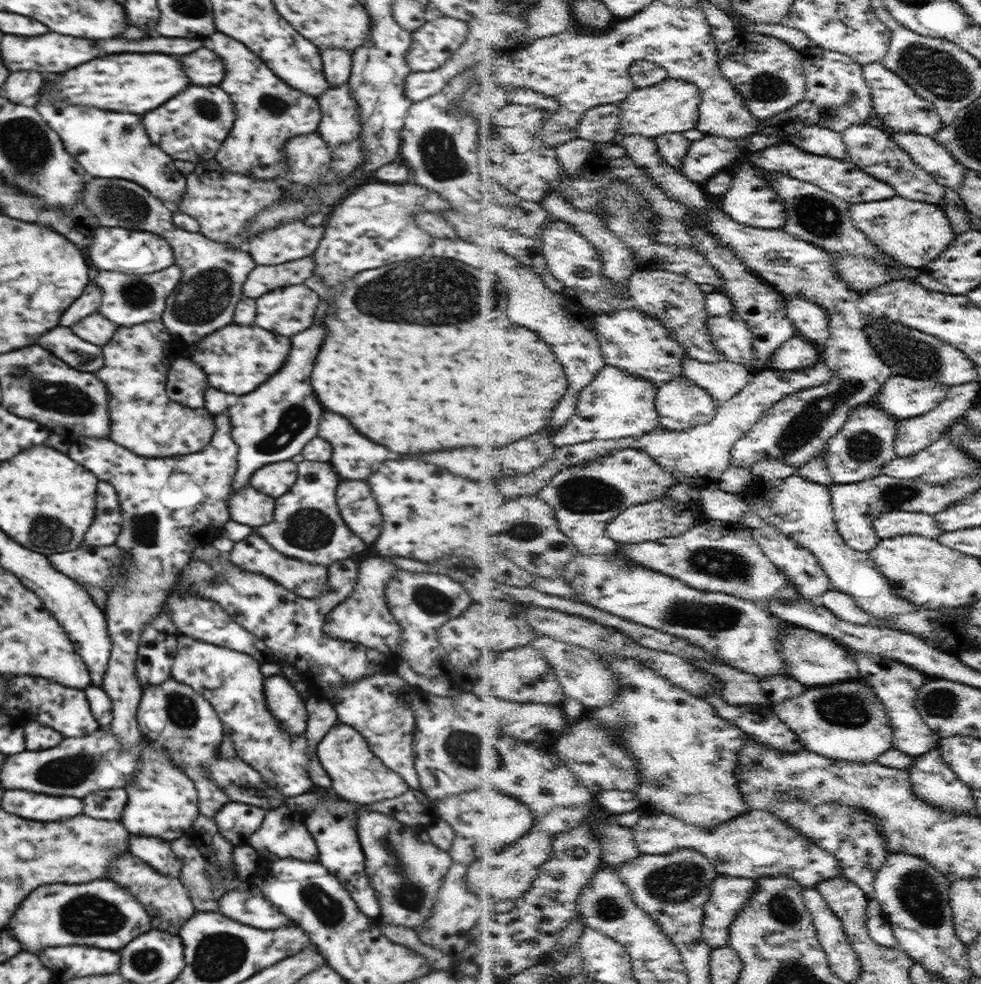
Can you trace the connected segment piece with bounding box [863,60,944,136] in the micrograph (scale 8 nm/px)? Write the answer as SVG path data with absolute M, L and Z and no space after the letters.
M884 60L863 67L868 84L872 88L872 95L875 98L875 112L885 120L887 128L900 132L915 132L924 136L935 136L942 130L944 124L942 117L935 109L935 105L919 96L912 85L904 80L904 77L888 68Z

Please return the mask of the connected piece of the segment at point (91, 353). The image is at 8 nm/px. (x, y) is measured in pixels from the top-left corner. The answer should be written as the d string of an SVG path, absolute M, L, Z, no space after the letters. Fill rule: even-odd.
M54 328L40 336L38 344L80 372L96 372L104 366L102 348L80 340L70 328Z

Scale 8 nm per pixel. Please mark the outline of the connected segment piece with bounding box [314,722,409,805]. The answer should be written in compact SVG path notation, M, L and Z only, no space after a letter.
M342 722L336 723L326 733L326 736L317 744L314 756L317 756L320 761L320 766L324 768L324 772L328 774L328 778L332 780L331 788L334 794L344 800L359 805L370 805L376 802L381 802L387 799L396 798L406 793L408 784L400 775L388 769L382 761L371 751L367 740L355 729Z

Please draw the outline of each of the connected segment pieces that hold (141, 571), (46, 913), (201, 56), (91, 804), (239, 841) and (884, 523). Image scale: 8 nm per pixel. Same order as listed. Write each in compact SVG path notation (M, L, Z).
M218 414L214 422L216 422L216 432L212 436L212 442L209 442L198 454L152 460L152 458L142 458L137 454L130 454L127 448L118 446L109 438L84 438L84 454L82 454L82 442L78 440L76 444L70 446L70 452L68 452L68 456L72 460L76 460L78 464L84 464L92 474L96 474L98 480L110 482L116 488L122 522L115 545L123 552L131 554L132 564L128 564L128 568L125 568L123 581L106 591L107 600L104 612L112 643L108 666L101 684L102 690L111 698L113 714L112 722L106 729L117 736L121 750L130 750L143 738L137 723L137 708L143 688L135 675L135 660L143 628L163 611L169 590L177 583L179 574L190 561L194 543L201 543L203 538L207 538L209 528L222 529L231 520L226 504L229 502L233 476L237 471L238 447L230 438L232 426L230 426L228 416Z
M94 880L90 884L64 884L54 883L39 886L31 891L28 898L22 900L20 908L10 918L10 924L4 926L6 932L10 932L18 942L22 942L26 952L38 952L48 946L64 946L79 944L80 946L92 946L104 950L119 951L137 936L152 930L155 927L154 920L146 914L146 909L136 902L136 896L122 888L114 881Z
M200 48L186 56L180 56L180 62L186 76L190 78L190 84L194 86L220 84L224 78L224 64L208 48Z
M125 788L92 792L84 796L83 802L83 813L86 816L98 820L120 821L127 804L127 793Z
M230 802L214 818L220 835L235 847L249 845L249 839L264 820L267 810L256 806Z
M892 511L880 515L874 520L874 531L879 533L882 540L900 535L922 535L939 540L943 534L934 515L910 511Z

